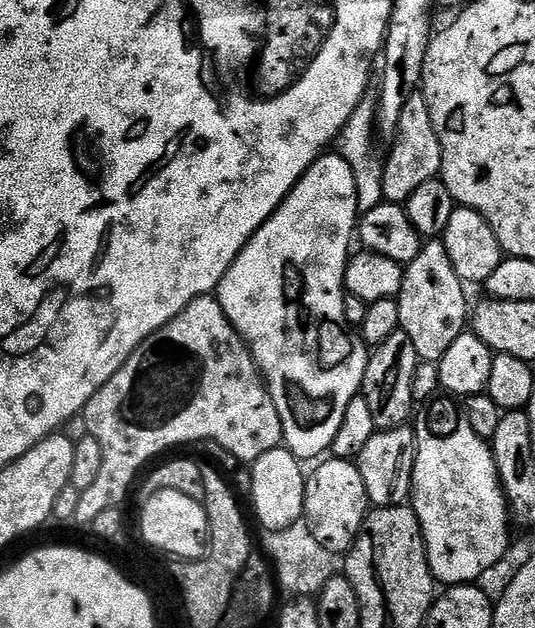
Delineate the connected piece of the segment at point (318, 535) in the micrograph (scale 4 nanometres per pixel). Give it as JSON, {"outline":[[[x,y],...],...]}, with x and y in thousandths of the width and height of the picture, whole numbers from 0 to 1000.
{"outline":[[[613,728],[598,740],[585,756],[581,752],[574,758],[568,771],[564,826],[576,833],[589,861],[636,887],[658,871],[658,863],[677,842],[680,825],[692,812],[688,787],[684,772],[677,772],[677,753],[665,745],[664,736]]]}

